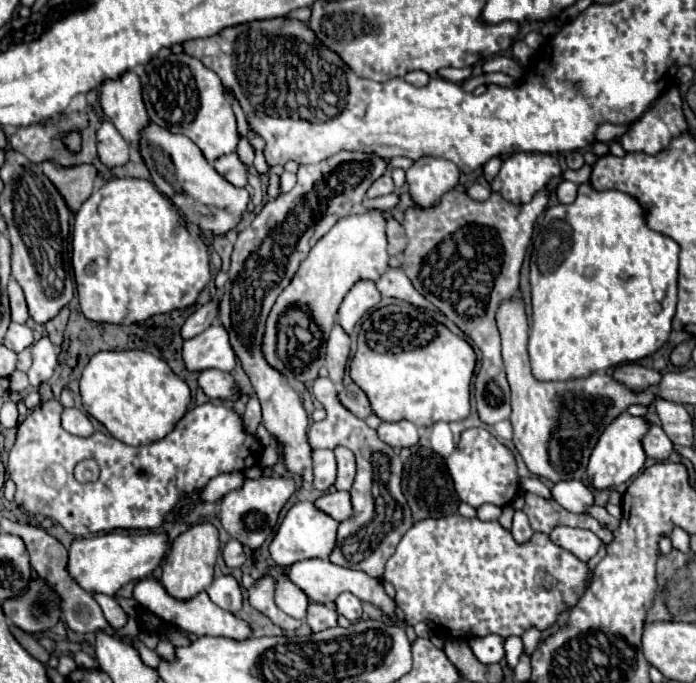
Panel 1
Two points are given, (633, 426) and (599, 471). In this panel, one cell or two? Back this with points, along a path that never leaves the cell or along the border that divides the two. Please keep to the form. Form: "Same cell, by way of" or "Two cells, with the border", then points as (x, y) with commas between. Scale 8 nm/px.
Same cell, by way of (609, 455), (598, 457)

